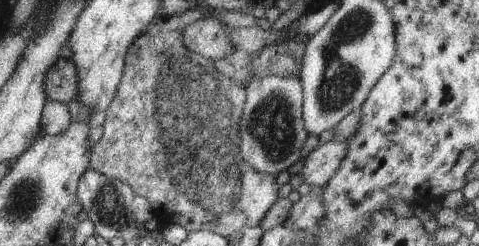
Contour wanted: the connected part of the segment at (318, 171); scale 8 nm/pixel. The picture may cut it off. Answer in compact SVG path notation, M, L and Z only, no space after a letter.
M329 141L318 145L305 158L299 175L310 186L324 186L338 170L342 159L347 155L346 143Z

